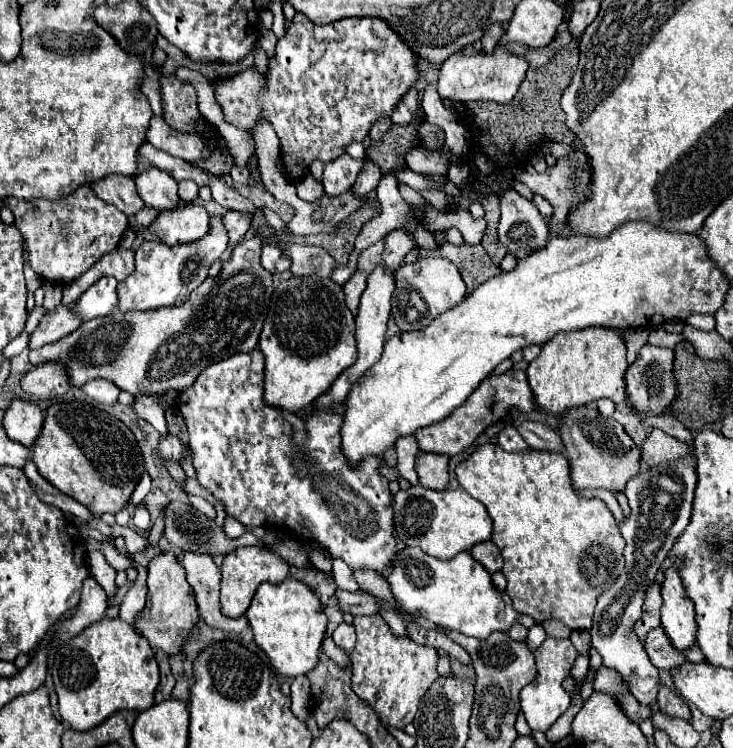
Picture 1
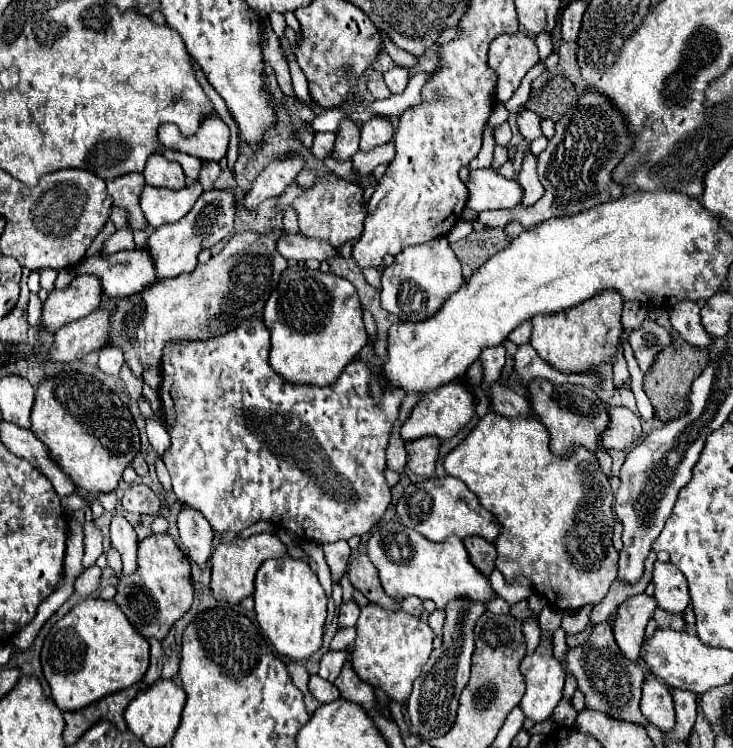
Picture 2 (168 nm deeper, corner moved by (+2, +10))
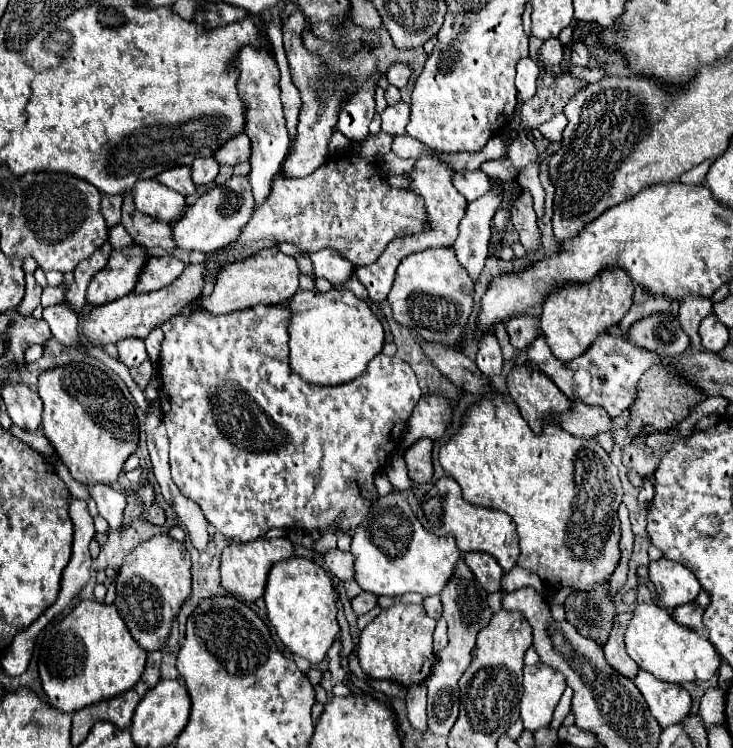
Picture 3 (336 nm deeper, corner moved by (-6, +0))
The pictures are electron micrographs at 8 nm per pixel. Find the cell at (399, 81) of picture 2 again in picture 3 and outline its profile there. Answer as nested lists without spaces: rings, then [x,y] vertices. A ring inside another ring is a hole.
[[[397,62],[397,64],[389,66],[389,70],[387,70],[387,80],[389,80],[389,84],[393,84],[393,86],[397,86],[397,88],[405,88],[407,82],[409,82],[409,78],[411,78],[411,74],[413,74],[413,72],[411,72],[409,64]]]

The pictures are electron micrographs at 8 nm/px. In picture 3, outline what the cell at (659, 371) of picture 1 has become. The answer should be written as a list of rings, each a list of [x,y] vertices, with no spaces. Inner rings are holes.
[[[669,312],[651,314],[647,318],[637,320],[629,328],[629,340],[655,354],[667,356],[683,354],[689,346],[689,336],[681,328],[679,318]]]

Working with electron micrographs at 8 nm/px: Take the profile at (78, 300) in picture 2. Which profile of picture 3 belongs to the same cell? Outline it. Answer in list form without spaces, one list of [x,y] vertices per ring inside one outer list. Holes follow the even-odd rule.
[[[137,242],[125,246],[123,250],[113,248],[107,268],[99,270],[87,288],[87,302],[93,306],[101,306],[133,292],[137,274],[141,274],[141,266],[145,264],[145,260],[149,260],[149,252]]]

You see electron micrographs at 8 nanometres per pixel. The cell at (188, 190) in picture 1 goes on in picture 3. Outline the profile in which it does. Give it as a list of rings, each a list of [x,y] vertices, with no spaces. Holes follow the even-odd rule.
[[[209,156],[209,158],[197,158],[197,162],[193,162],[193,182],[195,186],[203,186],[203,184],[213,184],[217,174],[219,174],[219,162]]]

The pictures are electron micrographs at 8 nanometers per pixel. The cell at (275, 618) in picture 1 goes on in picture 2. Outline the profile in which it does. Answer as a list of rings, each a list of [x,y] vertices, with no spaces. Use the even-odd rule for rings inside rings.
[[[289,556],[265,560],[255,578],[253,598],[257,620],[279,656],[301,662],[321,648],[321,636],[327,618],[327,596],[307,562]]]

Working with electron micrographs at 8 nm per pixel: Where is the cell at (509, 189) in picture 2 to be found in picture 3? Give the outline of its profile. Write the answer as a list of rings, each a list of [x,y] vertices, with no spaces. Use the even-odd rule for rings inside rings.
[[[459,172],[453,174],[453,186],[467,198],[467,202],[473,202],[489,190],[491,182],[483,172]]]

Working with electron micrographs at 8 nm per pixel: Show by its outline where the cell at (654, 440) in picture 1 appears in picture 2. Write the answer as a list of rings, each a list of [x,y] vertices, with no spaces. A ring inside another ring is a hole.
[[[607,406],[607,410],[611,424],[609,432],[605,432],[601,438],[601,446],[605,446],[607,450],[631,450],[643,434],[639,416],[633,414],[629,408]]]

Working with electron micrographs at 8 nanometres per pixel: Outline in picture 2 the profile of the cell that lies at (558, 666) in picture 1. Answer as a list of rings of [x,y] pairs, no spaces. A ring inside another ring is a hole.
[[[545,606],[541,616],[539,616],[539,626],[541,626],[541,644],[537,646],[537,650],[533,654],[529,654],[527,658],[523,658],[521,662],[521,672],[525,676],[525,694],[519,702],[521,710],[525,712],[527,718],[531,718],[533,722],[545,722],[547,718],[553,716],[555,706],[561,702],[563,698],[563,684],[565,684],[565,672],[561,668],[561,664],[555,660],[553,656],[553,634],[559,630],[561,624],[561,610],[555,610],[551,606]]]

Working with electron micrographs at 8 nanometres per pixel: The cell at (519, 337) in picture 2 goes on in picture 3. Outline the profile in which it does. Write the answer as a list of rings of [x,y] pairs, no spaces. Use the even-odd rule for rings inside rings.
[[[517,316],[507,322],[509,342],[515,350],[527,348],[535,340],[535,322],[529,316]]]

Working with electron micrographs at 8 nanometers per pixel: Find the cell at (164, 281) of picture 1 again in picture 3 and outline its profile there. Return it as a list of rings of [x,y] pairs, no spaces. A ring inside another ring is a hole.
[[[231,176],[223,186],[211,188],[209,192],[199,196],[195,204],[189,206],[185,218],[175,222],[173,236],[179,248],[209,254],[231,244],[239,236],[241,228],[249,222],[251,214],[253,214],[253,194],[247,176]]]

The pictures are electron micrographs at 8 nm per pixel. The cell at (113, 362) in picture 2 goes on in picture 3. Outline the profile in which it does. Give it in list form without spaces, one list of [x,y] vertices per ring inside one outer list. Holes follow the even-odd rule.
[[[123,338],[119,344],[119,360],[131,368],[131,366],[139,366],[145,358],[147,358],[147,352],[145,352],[145,342],[141,338]]]

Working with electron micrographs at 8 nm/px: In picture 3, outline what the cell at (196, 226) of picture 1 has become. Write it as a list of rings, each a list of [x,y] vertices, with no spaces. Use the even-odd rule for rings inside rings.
[[[155,178],[137,182],[131,194],[135,208],[157,220],[179,220],[187,210],[185,196],[177,194],[175,190],[169,190],[167,186],[161,186],[161,182],[157,182]]]

